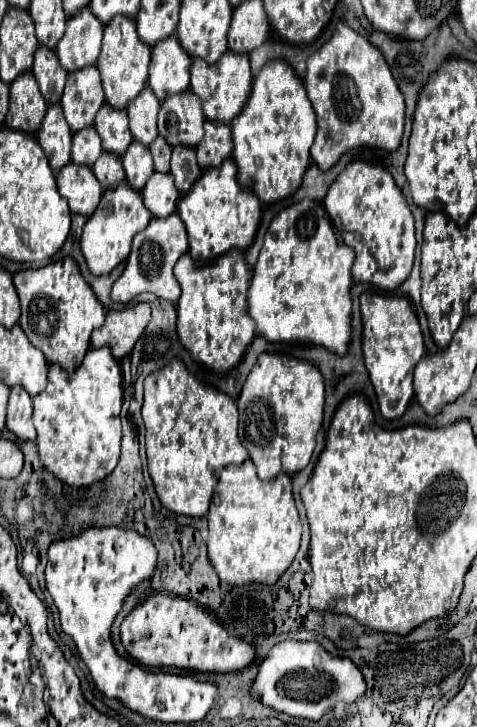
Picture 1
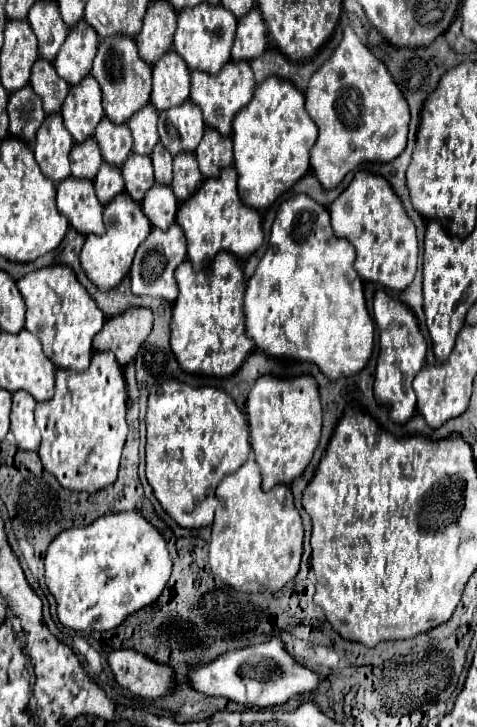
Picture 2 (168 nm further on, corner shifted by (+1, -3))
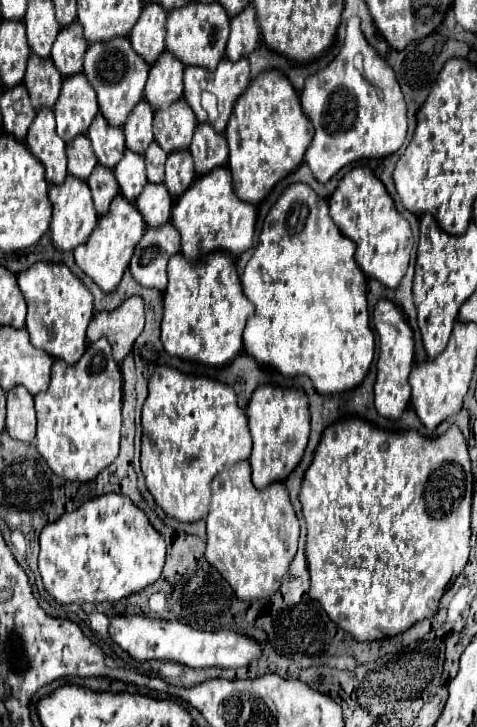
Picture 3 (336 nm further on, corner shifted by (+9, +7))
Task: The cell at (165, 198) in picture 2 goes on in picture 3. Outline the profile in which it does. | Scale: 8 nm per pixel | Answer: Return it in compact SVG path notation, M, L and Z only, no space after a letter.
M147 184L141 196L137 198L135 206L149 228L159 228L171 220L173 200L169 198L165 184Z

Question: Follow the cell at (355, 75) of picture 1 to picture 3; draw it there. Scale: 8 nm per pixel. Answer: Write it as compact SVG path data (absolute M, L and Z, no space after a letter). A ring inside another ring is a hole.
M357 16L347 22L345 44L337 58L325 70L305 80L301 108L315 128L313 142L305 152L305 164L321 184L327 184L349 162L391 156L407 138L407 106L401 98L397 78L389 70L389 64L365 40ZM355 54L363 56L365 72L377 82L377 88L353 68Z

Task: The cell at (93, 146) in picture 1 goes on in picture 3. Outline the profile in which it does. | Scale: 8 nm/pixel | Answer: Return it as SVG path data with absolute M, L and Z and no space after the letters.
M85 134L77 136L73 142L67 144L67 158L69 158L67 172L75 178L87 180L93 168L97 166L95 152L91 150L91 140Z

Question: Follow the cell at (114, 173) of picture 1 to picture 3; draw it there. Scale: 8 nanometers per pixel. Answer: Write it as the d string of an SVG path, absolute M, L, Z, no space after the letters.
M101 164L95 166L93 174L87 180L87 186L91 188L93 194L93 204L97 208L97 214L107 214L111 200L119 194L119 186L115 180L115 174L111 168L105 168Z

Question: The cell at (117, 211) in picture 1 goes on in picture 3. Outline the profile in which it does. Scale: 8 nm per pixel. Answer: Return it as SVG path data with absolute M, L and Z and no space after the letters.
M117 196L113 202L111 202L111 208L105 216L99 216L97 220L97 226L89 238L89 242L85 246L79 246L75 248L75 264L87 274L93 278L93 282L103 290L103 292L113 292L121 278L123 278L123 272L127 270L129 266L129 260L133 256L133 250L137 246L137 242L143 238L145 234L145 222L141 218L141 214L137 212L137 208L127 202L125 198Z

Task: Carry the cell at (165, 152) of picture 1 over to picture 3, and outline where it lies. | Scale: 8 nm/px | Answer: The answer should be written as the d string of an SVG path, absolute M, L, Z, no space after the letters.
M153 142L147 152L145 152L145 166L147 166L147 180L149 182L163 182L163 170L165 170L165 160L167 160L167 152Z

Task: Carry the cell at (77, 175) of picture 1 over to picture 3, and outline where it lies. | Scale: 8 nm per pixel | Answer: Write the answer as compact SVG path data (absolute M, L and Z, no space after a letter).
M67 176L63 184L49 186L49 200L53 204L53 222L51 222L51 230L49 230L53 246L57 250L69 252L69 250L75 250L77 246L81 246L83 242L87 242L89 234L93 232L93 228L97 224L97 212L93 208L89 186L79 178Z

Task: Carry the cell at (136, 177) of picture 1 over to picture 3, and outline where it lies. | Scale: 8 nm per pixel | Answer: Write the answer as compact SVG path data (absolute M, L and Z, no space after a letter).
M125 150L123 160L115 166L115 178L119 182L121 188L121 196L127 198L129 202L135 202L137 196L141 194L143 186L147 184L147 176L145 176L145 160L143 156Z

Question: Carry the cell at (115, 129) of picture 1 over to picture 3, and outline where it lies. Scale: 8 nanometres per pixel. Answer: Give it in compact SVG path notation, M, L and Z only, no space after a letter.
M97 114L93 124L89 126L87 136L93 142L93 152L95 152L97 160L99 160L99 164L103 164L107 168L115 168L117 162L125 154L123 130L107 124L107 120L101 114Z

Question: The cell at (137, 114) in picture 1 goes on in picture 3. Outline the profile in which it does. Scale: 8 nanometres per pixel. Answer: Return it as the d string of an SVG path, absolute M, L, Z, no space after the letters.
M141 100L135 110L131 112L127 124L123 126L125 132L125 144L129 150L137 154L145 154L147 146L153 142L153 108L147 100Z

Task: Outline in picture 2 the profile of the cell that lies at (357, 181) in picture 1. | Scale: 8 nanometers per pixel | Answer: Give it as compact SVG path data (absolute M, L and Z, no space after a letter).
M359 170L351 184L329 206L335 236L349 240L355 246L355 270L365 282L377 282L391 290L405 290L417 268L417 234L415 224L407 216L401 198L391 184L367 170Z

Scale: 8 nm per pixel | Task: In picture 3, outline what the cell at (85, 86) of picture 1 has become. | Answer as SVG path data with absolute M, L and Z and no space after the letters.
M75 74L63 80L61 96L53 108L57 118L57 134L71 142L79 134L85 134L95 114L99 112L97 96L83 74Z

